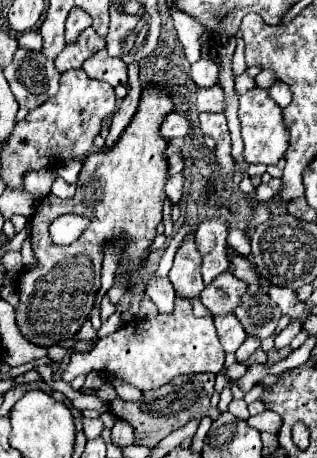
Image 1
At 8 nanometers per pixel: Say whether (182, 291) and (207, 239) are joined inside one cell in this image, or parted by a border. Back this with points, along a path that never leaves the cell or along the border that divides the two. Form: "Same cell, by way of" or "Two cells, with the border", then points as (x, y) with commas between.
Two cells, with the border (195, 234), (195, 239), (202, 259), (201, 275), (203, 276), (203, 281), (205, 285)

